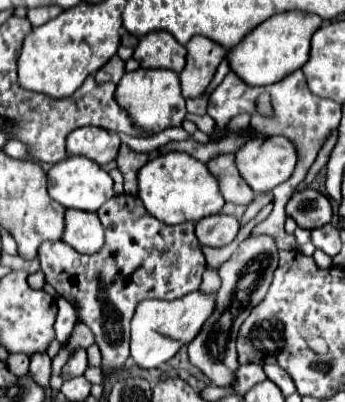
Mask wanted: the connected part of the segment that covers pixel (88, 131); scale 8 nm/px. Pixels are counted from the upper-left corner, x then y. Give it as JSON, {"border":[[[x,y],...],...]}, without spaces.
{"border":[[[80,127],[66,139],[66,151],[70,155],[84,155],[98,165],[110,163],[120,149],[120,137],[100,127]]]}

